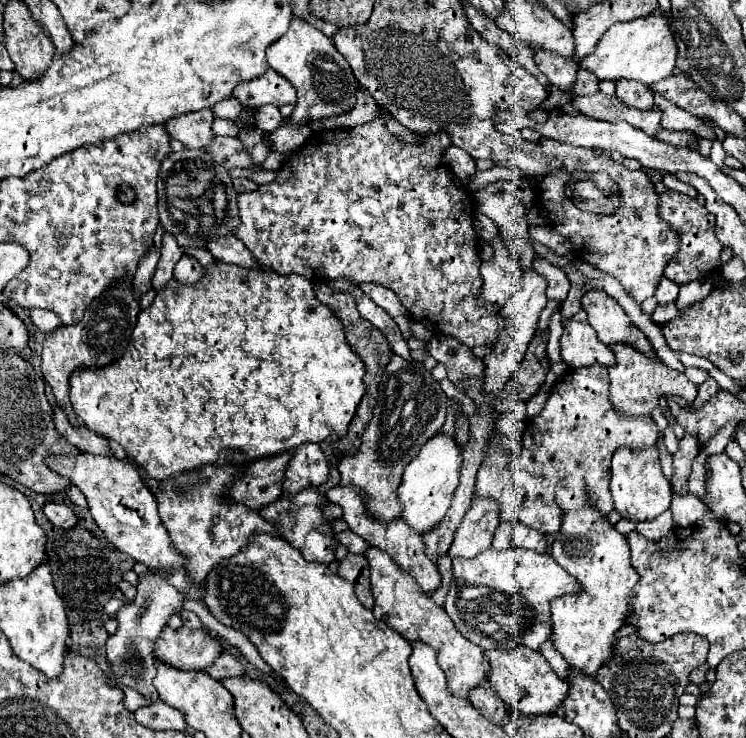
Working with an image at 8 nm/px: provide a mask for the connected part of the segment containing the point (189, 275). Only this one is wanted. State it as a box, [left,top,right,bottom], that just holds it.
[174,256,204,284]

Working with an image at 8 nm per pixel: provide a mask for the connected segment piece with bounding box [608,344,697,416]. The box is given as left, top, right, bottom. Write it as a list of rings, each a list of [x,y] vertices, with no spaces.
[[[614,344],[612,346],[612,352],[616,356],[616,364],[610,366],[610,400],[614,404],[614,408],[618,410],[618,414],[626,414],[626,416],[638,416],[638,414],[648,414],[652,412],[656,406],[658,406],[658,400],[662,396],[674,396],[678,390],[696,390],[697,396],[697,386],[692,384],[684,374],[668,368],[662,360],[658,358],[650,358],[642,352],[638,352],[636,348],[628,346],[628,344]]]

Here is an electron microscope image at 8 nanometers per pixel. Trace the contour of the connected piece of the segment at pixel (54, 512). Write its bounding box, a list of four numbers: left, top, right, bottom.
[42,502,78,530]

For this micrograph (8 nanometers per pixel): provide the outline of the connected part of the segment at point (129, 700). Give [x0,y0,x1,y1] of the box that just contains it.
[116,680,149,712]

